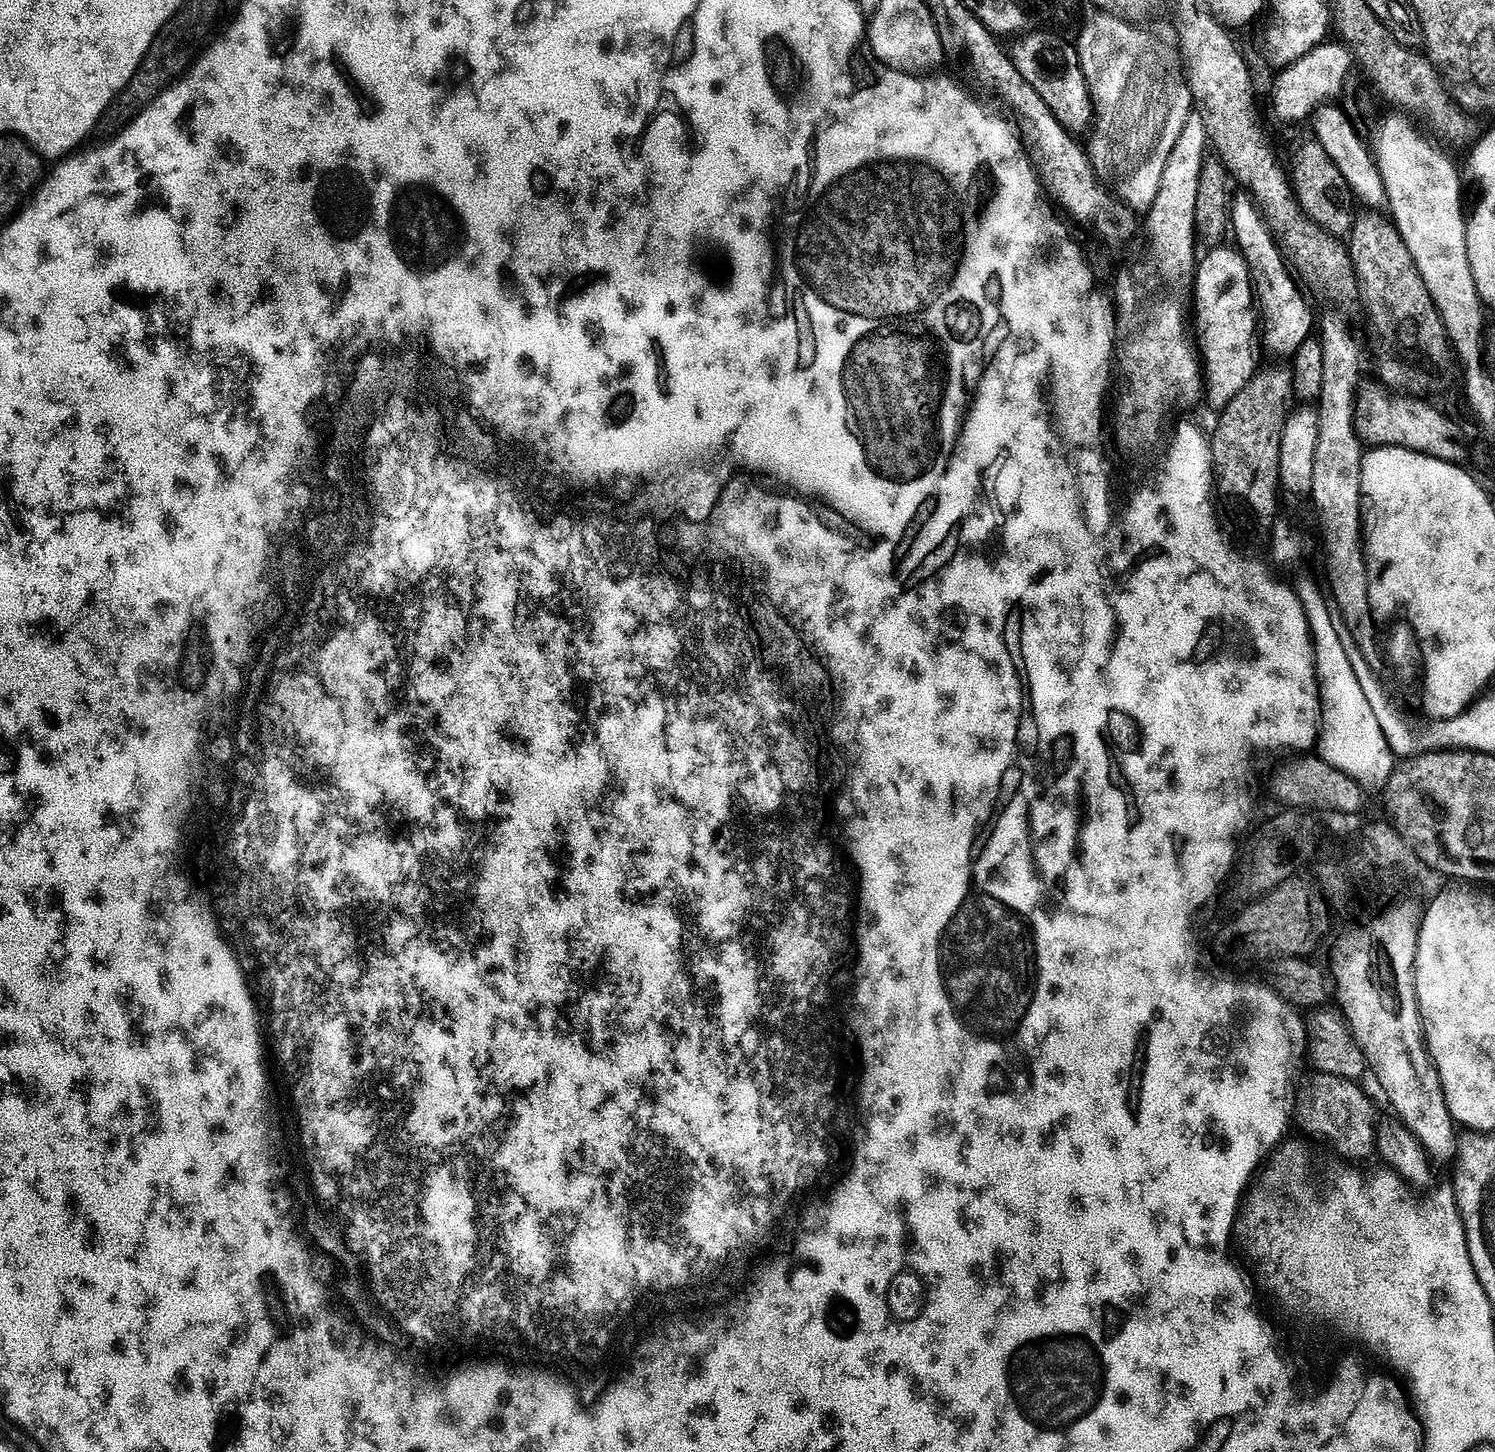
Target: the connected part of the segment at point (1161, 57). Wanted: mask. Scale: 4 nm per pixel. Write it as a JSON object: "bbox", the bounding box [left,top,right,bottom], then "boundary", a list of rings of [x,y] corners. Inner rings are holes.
{"bbox":[1074,36,1194,214],"boundary":[[[1078,36],[1074,47],[1080,55],[1082,74],[1086,74],[1086,82],[1090,86],[1090,94],[1095,110],[1094,135],[1096,134],[1096,140],[1093,148],[1090,148],[1089,151],[1094,168],[1093,173],[1101,180],[1118,180],[1118,187],[1121,189],[1122,195],[1126,196],[1126,204],[1129,208],[1133,209],[1137,214],[1146,214],[1157,200],[1162,175],[1169,164],[1170,154],[1173,153],[1174,146],[1177,145],[1178,137],[1182,134],[1183,127],[1186,126],[1189,114],[1194,110],[1193,96],[1188,88],[1185,61],[1182,60],[1179,64],[1176,64],[1176,56],[1172,56],[1172,48],[1168,48],[1168,44],[1132,44],[1132,48],[1136,48],[1136,56],[1132,56],[1132,60],[1128,59],[1128,40],[1124,40],[1124,52],[1116,52],[1116,48],[1112,48],[1112,40],[1100,40],[1100,36]]]}

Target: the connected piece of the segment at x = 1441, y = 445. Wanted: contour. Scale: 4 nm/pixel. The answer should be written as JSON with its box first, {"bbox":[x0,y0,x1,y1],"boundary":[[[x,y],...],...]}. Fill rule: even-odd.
{"bbox":[1356,382,1472,465],"boundary":[[[1379,382],[1360,385],[1356,402],[1358,433],[1369,449],[1405,448],[1442,462],[1467,465],[1472,456],[1472,440],[1468,432],[1456,420],[1436,409],[1435,403],[1418,400],[1414,396],[1393,394]]]}

